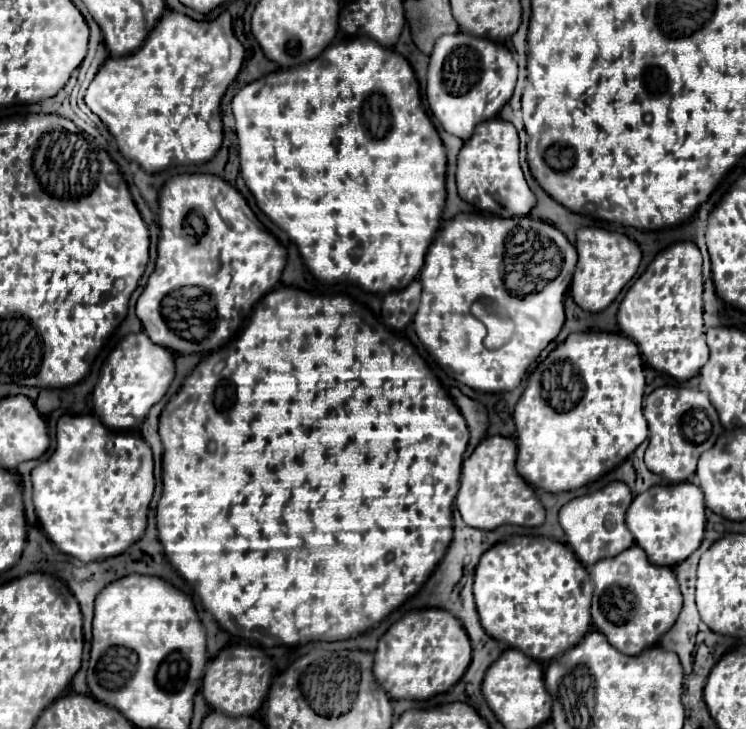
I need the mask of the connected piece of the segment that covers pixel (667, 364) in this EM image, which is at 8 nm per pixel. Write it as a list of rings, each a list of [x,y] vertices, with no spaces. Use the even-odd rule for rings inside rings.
[[[683,241],[674,244],[659,252],[657,257],[651,261],[647,271],[629,287],[625,293],[619,313],[617,313],[617,323],[621,331],[631,337],[637,347],[641,347],[641,355],[645,361],[657,369],[673,375],[679,381],[687,381],[699,373],[699,369],[707,363],[709,359],[709,349],[705,343],[705,327],[703,327],[703,279],[701,279],[701,251],[693,241]]]

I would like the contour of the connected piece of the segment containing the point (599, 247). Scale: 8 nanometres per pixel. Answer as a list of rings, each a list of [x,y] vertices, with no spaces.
[[[579,227],[575,247],[579,261],[571,281],[571,297],[585,311],[603,311],[637,273],[641,263],[641,249],[627,235],[611,233],[601,227]]]

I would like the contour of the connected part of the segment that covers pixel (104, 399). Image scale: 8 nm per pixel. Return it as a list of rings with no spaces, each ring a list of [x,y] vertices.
[[[143,331],[129,333],[119,347],[109,355],[101,377],[93,391],[95,415],[109,429],[129,429],[139,427],[147,417],[149,409],[163,399],[171,381],[175,377],[173,351],[167,347],[157,347]]]

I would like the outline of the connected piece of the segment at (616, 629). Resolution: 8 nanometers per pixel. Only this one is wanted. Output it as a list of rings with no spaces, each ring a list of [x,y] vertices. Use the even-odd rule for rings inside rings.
[[[637,545],[615,557],[597,561],[591,567],[591,579],[595,583],[591,607],[593,625],[625,655],[639,655],[641,651],[653,647],[661,635],[673,627],[677,615],[681,613],[683,595],[673,569],[649,563],[645,551]],[[623,565],[625,573],[621,573]]]

